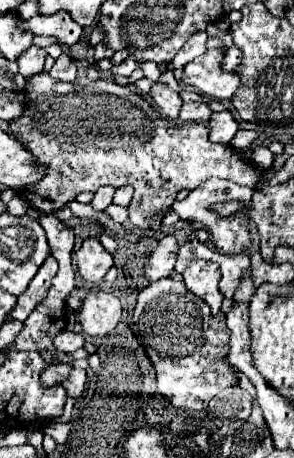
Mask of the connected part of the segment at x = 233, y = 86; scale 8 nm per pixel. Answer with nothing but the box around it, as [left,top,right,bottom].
[183,50,241,102]

